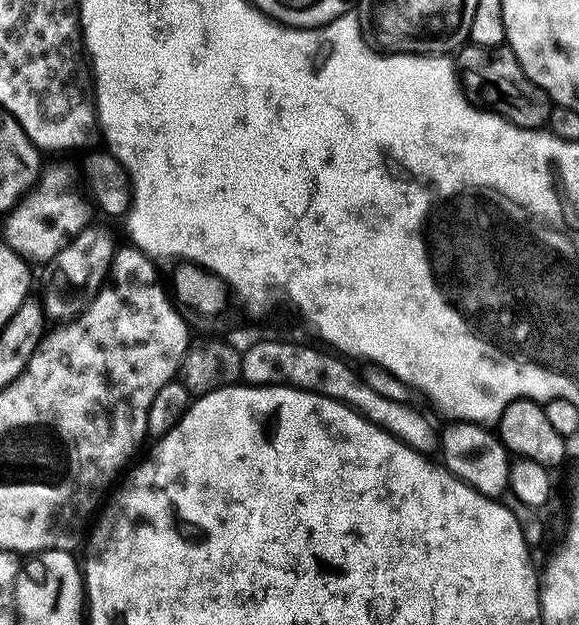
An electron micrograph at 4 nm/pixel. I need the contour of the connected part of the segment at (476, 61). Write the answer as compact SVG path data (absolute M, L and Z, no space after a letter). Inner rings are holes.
M471 42L465 43L458 52L458 75L461 85L481 105L506 117L510 123L519 128L543 129L547 125L548 115L552 113L554 105L538 85L526 78L526 70L522 70L511 48L483 48Z

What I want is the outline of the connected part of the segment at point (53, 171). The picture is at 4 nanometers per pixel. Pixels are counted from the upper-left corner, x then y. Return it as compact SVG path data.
M45 167L36 181L36 187L7 213L4 224L3 243L9 244L19 256L29 262L55 261L56 255L65 248L83 228L89 227L88 220L94 213L91 203L75 204L72 188L68 185L68 172L64 168Z

